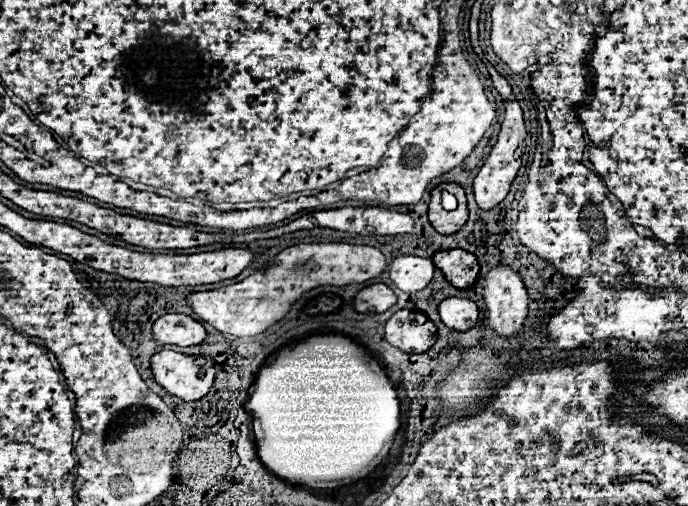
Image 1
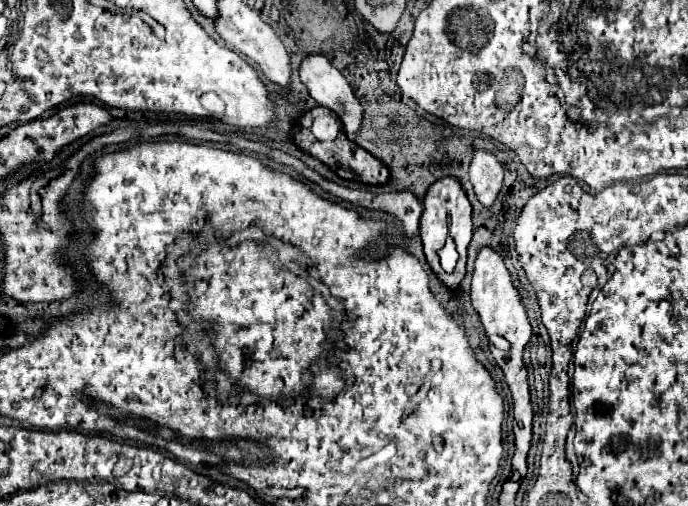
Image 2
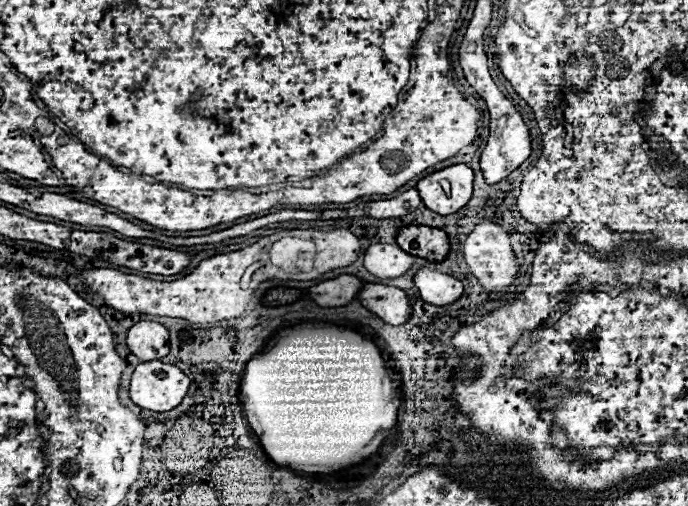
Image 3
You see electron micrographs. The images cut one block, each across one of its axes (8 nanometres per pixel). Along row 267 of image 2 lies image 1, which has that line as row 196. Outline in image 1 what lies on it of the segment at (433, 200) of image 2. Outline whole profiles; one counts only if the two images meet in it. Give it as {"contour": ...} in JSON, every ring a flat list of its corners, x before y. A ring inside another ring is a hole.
{"contour":[[444,182,440,186,436,186,432,192,430,192,430,204,428,204,428,218,432,222,432,226,440,232,440,234,452,234,452,232,458,232,466,220,468,220,468,208,466,208,466,194,462,190,460,184,456,182],[442,190,448,190,452,192,456,198,458,198,458,208,448,212,442,208,440,200,440,192]]}

